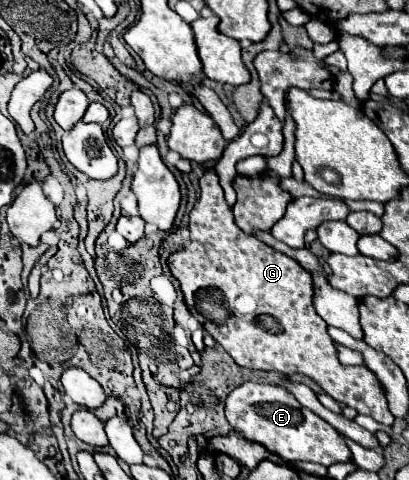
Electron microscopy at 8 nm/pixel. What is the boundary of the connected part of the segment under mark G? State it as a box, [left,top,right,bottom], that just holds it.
[167,171,393,425]

